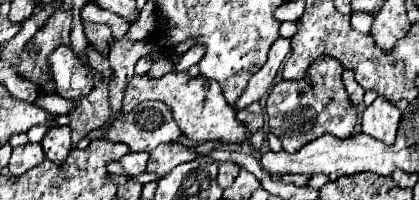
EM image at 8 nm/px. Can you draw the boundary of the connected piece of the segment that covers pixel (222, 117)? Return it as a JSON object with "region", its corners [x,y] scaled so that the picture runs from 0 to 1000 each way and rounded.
{"region":[[[446,355],[399,365],[379,395],[322,365],[317,395],[298,435],[289,565],[308,565],[322,525],[332,525],[341,505],[356,505],[356,495],[370,495],[370,505],[384,505],[384,515],[403,525],[403,545],[413,565],[413,595],[422,605],[432,665],[446,695],[456,695],[461,715],[489,715],[489,705],[518,695],[537,725],[561,725],[561,715],[585,705],[585,675],[589,675],[585,635],[566,605],[561,555],[537,505],[518,405],[499,405],[489,385],[451,385]]]}

